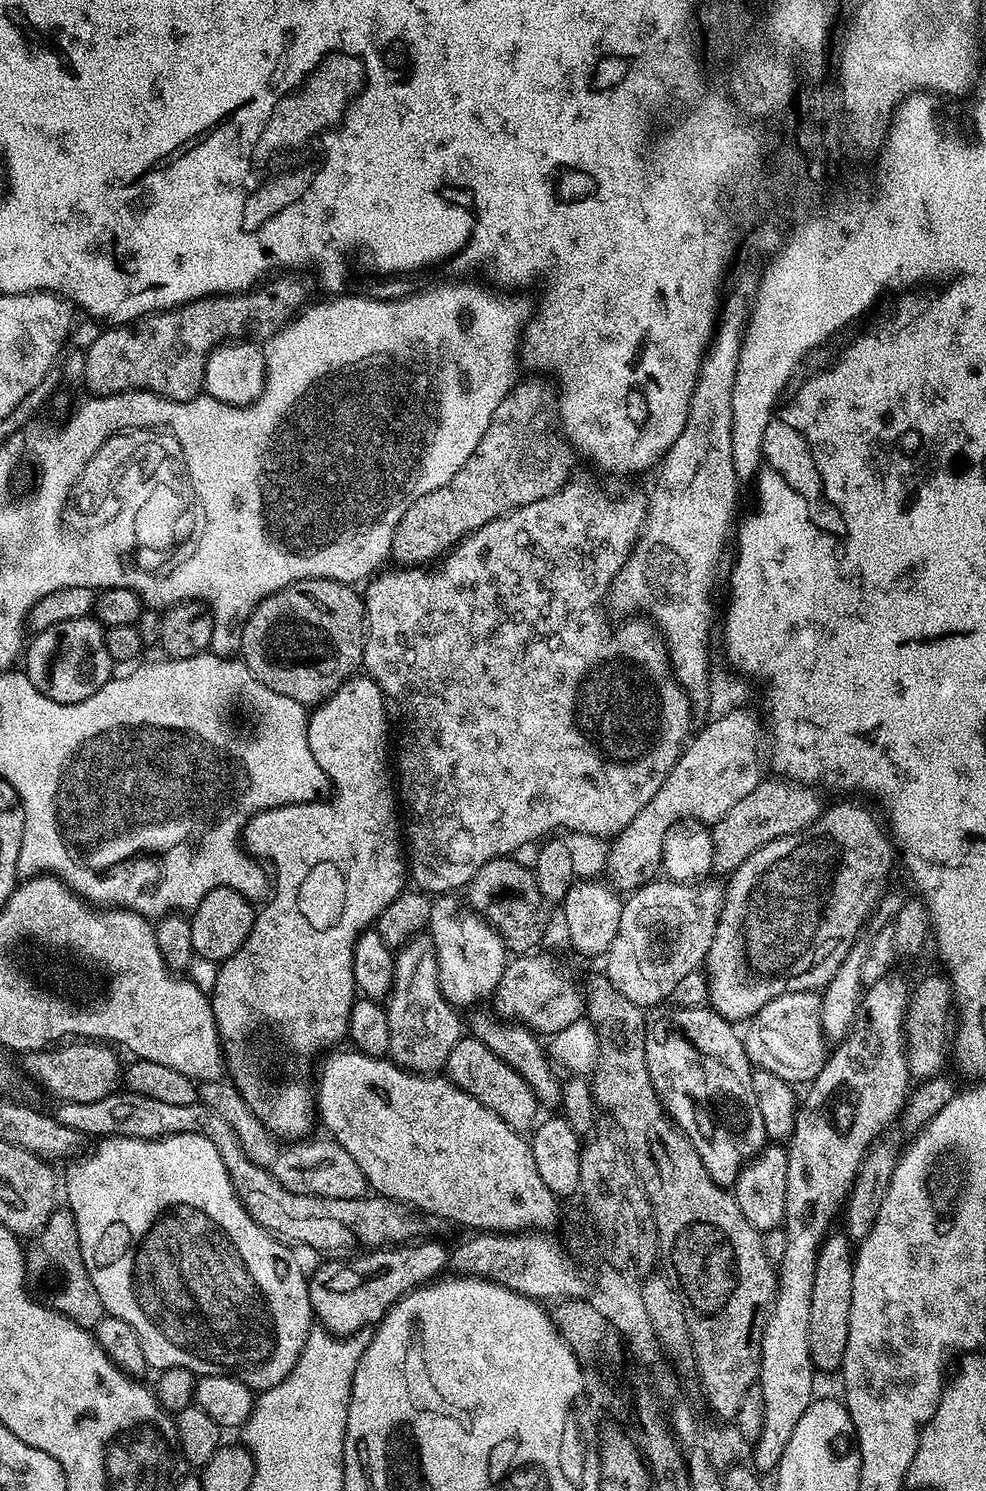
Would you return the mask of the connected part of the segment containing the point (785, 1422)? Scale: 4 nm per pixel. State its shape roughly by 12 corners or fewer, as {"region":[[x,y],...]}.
{"region":[[910,984],[867,985],[786,1141],[786,1254],[751,1445],[775,1473],[812,1393],[830,1220],[910,1090]]}

